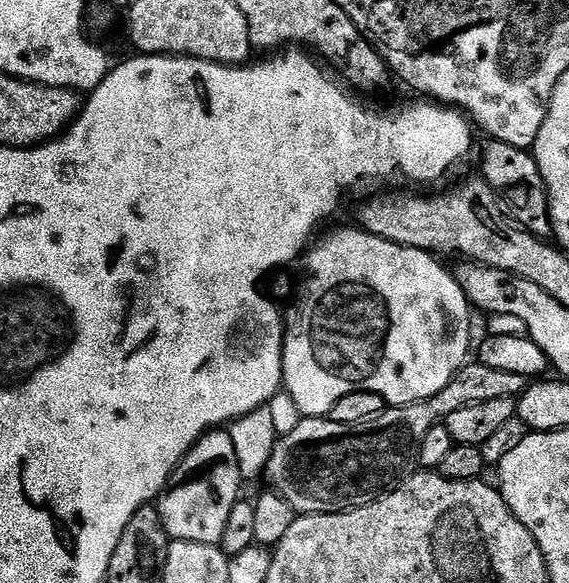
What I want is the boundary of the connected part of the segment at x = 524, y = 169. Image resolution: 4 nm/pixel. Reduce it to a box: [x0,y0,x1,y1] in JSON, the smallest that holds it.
[480,139,553,238]

